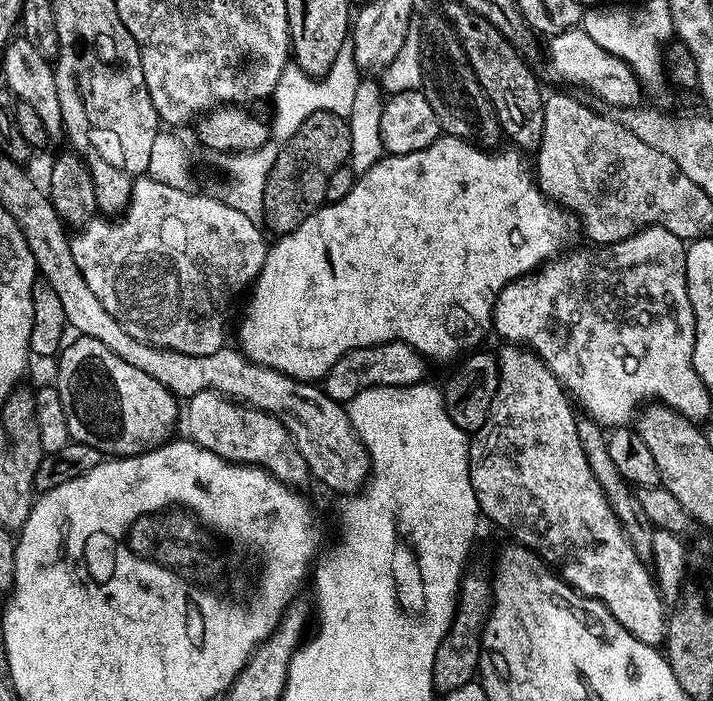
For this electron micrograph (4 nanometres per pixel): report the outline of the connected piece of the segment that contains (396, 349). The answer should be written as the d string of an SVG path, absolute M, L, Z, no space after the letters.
M401 340L382 342L374 346L362 346L342 354L334 366L324 375L322 387L330 398L347 402L356 397L362 390L370 390L378 386L410 386L421 383L425 379L425 357L413 350Z

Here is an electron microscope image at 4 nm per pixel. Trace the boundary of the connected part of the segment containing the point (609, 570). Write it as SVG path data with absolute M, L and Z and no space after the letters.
M505 343L503 347L504 349L499 349L496 357L500 373L498 374L498 390L494 394L494 402L490 406L490 414L486 418L486 422L482 422L480 429L471 437L468 446L470 482L474 486L474 494L478 498L478 506L481 513L487 519L489 516L494 523L501 524L512 535L511 539L515 543L535 552L561 580L571 585L572 588L576 589L583 596L589 596L605 604L610 610L610 614L614 614L614 618L618 618L618 622L622 626L626 626L626 630L630 630L630 634L634 634L634 638L638 638L647 644L655 645L657 643L656 616L662 615L661 617L663 617L665 615L664 604L660 601L662 596L658 591L657 581L654 579L649 565L645 561L640 560L638 554L634 554L634 546L630 546L630 542L626 538L626 534L622 530L614 510L610 510L610 502L606 502L606 494L602 490L602 486L598 486L598 478L594 478L594 470L590 470L590 462L586 462L586 454L582 450L582 442L578 442L578 426L576 425L578 416L577 413L572 413L572 408L574 409L573 401L568 393L565 392L564 385L558 382L558 378L536 357L532 349L525 348L519 344L509 343Z

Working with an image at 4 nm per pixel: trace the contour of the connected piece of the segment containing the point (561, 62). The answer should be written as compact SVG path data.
M583 27L566 28L557 31L548 44L548 72L564 84L577 84L588 92L593 92L600 100L612 104L613 109L630 108L637 103L642 82L632 72L631 64L622 62L610 50L604 50L586 34Z

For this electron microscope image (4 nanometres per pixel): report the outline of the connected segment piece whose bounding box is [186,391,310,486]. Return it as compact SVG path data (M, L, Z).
M207 391L187 397L186 420L187 416L187 435L213 455L229 462L261 466L273 479L281 480L288 486L297 486L309 477L306 458L302 458L286 426L282 426L282 422L268 412L229 400L219 392Z

